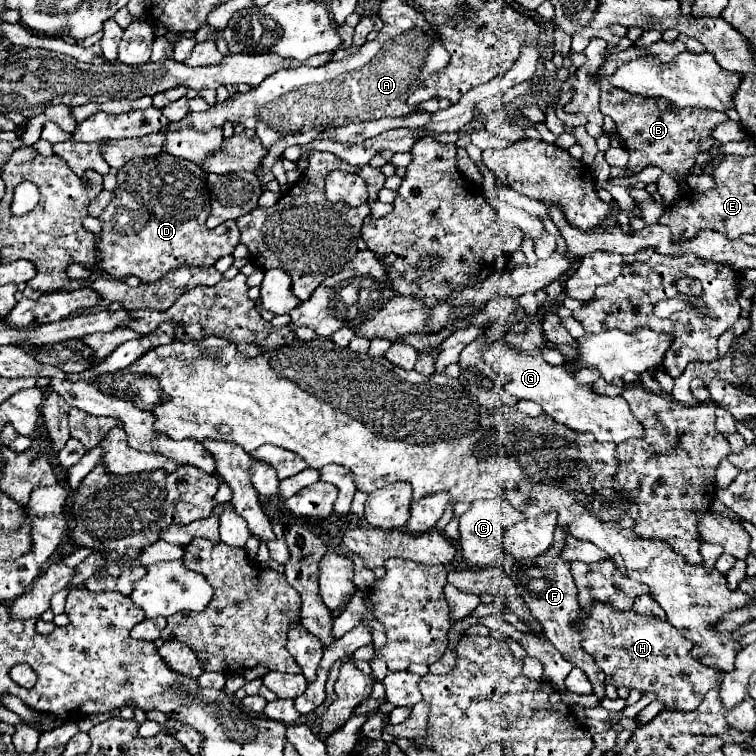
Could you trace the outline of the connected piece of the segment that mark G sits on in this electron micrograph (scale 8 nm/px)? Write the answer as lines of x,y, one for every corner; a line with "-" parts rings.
494,343
484,351
482,359
492,365
492,369
508,379
506,389
518,399
530,399
542,405
542,409
556,421
572,427
576,431
592,431
596,441
608,441
620,445
628,439
640,439
644,429
640,421
630,415
628,403
622,397
602,397
590,389
570,383
570,369
566,365
554,367
542,359
542,355
524,355
516,349
508,349
502,343

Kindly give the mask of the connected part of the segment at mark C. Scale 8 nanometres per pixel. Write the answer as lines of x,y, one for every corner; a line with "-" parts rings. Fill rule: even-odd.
484,499
484,501
474,501
472,507
460,517
460,547
462,547
462,557
472,569
482,569
482,567
500,567
501,549
504,551
504,531
512,525
522,521
524,515
522,511
514,509
508,501
504,499

